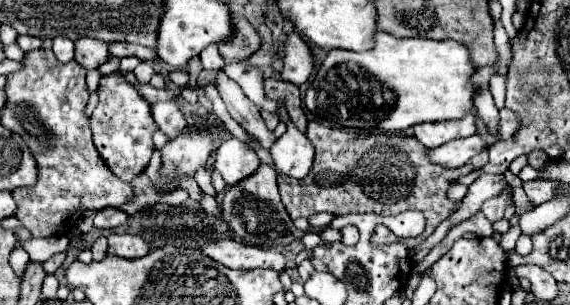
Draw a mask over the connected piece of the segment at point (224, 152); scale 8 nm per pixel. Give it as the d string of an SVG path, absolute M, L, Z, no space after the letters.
M229 138L215 152L215 168L221 172L229 186L235 186L243 178L249 178L259 168L259 158L237 138Z

